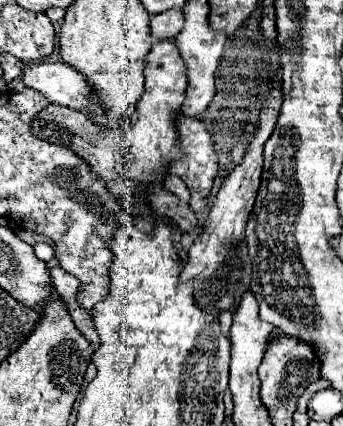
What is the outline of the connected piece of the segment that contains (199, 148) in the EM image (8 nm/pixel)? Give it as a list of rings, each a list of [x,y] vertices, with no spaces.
[[[182,114],[182,116],[178,118],[178,132],[180,132],[180,146],[182,146],[182,150],[184,150],[186,154],[184,154],[182,160],[172,162],[174,170],[170,170],[170,172],[172,172],[174,176],[180,176],[180,178],[186,182],[186,186],[188,186],[188,190],[190,190],[190,194],[192,194],[190,206],[192,206],[192,210],[194,210],[196,214],[200,214],[200,212],[206,210],[208,194],[210,194],[210,188],[212,188],[214,178],[216,178],[216,174],[218,174],[218,154],[216,154],[216,150],[214,150],[210,132],[204,128],[204,124],[202,124],[200,120],[188,118],[188,116]]]

